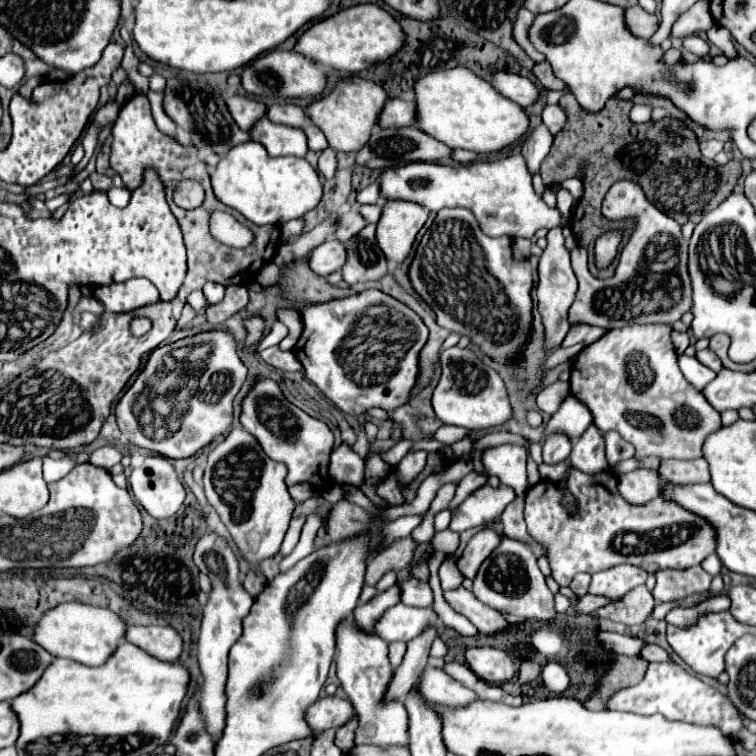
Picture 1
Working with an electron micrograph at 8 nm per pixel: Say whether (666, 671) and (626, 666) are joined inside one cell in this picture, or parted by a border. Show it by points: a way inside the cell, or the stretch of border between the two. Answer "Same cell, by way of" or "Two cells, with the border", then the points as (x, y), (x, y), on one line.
Two cells, with the border (604, 708), (610, 696), (614, 695), (614, 692), (622, 688), (635, 686), (644, 679), (648, 662)

